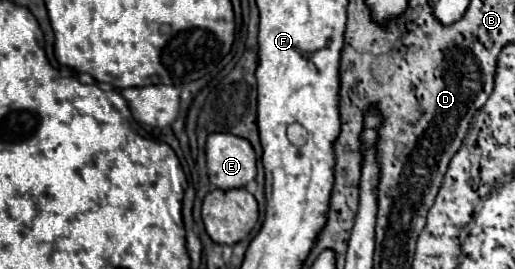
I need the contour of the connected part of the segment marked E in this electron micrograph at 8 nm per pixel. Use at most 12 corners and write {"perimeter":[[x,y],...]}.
{"perimeter":[[207,137],[207,173],[219,189],[257,175],[243,137]]}

